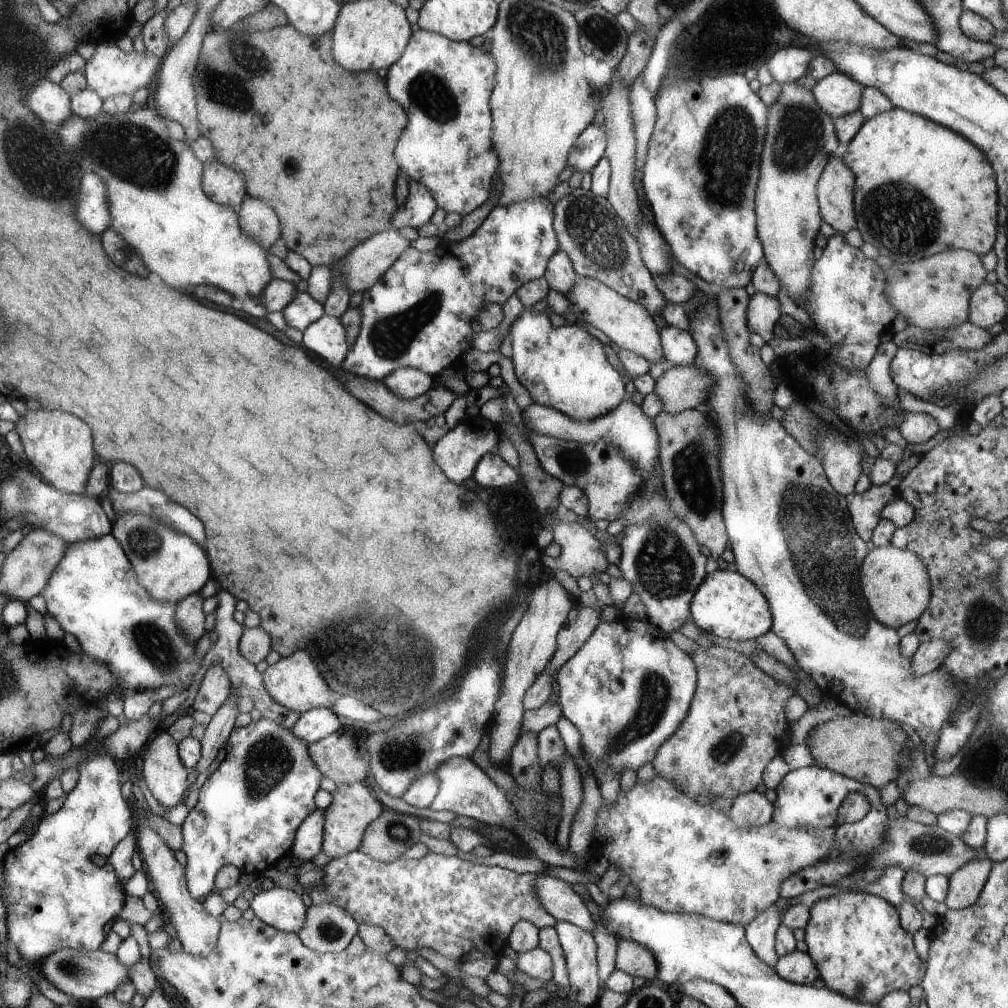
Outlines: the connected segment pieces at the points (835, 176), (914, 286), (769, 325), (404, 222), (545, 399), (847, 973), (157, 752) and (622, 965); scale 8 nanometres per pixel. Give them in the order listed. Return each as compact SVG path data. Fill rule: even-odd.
M840 153L826 163L816 187L821 217L840 234L857 228L853 192L854 173L844 164Z
M950 249L911 263L893 264L893 268L886 271L886 296L899 310L898 316L906 318L907 326L914 325L924 331L952 328L968 321L972 293L985 281L987 272L981 256L964 249Z
M751 291L746 314L748 330L760 334L765 341L768 341L774 336L774 324L778 322L782 310L777 297L772 298Z
M410 182L406 204L393 216L393 226L397 230L410 227L415 230L430 220L438 203L433 192L422 183Z
M524 308L511 324L509 332L513 340L511 360L520 384L528 390L534 403L555 408L558 412L577 421L594 420L613 411L624 400L626 380L608 362L602 343L576 323L556 327L548 315L549 311L534 314L531 308Z
M855 891L821 899L811 906L810 912L804 941L808 947L807 953L819 972L818 978L824 981L827 989L878 1006L889 992L907 991L921 984L927 962L918 955L913 934L906 932L899 923L899 914L894 905L876 895Z
M164 731L144 747L142 776L154 798L164 806L184 802L190 770L181 760L174 737Z
M618 939L615 956L616 969L634 976L642 976L647 982L655 982L658 970L653 952L631 940Z

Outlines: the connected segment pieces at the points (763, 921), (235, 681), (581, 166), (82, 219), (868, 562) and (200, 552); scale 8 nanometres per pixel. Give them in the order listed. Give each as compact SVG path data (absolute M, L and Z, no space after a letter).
M779 897L773 905L758 913L758 916L745 926L745 937L754 954L772 968L779 959L775 949L775 934L782 924L780 910L785 907L786 901L789 900Z
M222 589L218 590L219 594L219 605L216 609L216 621L214 625L214 631L218 633L218 640L212 644L212 647L205 654L203 665L198 673L195 674L191 686L198 690L201 685L201 680L205 675L206 669L212 663L220 663L224 670L228 673L231 686L235 688L237 695L240 697L248 697L254 703L256 709L258 709L264 718L276 721L282 725L282 728L291 729L296 721L300 718L299 712L294 712L292 709L282 706L267 689L266 683L263 679L263 674L260 673L255 665L248 662L240 651L240 638L244 632L246 626L236 622L234 619L234 610L236 610L236 597L233 597L229 592Z
M592 121L576 138L569 152L567 164L572 166L574 171L590 172L604 157L606 147L606 127Z
M83 173L76 192L76 218L80 226L92 234L100 234L108 228L109 203L107 188L94 173Z
M890 544L869 550L862 561L859 578L863 595L875 619L894 630L918 620L931 599L931 580L927 568L915 552L902 546Z
M126 513L118 515L113 521L112 536L122 544L141 580L142 586L159 603L177 604L190 595L200 593L202 586L210 580L210 570L206 552L197 540L178 532L170 525L162 524L158 519L146 513Z

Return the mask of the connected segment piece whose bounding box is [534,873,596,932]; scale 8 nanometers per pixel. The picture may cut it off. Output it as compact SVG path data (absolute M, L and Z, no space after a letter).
M542 873L536 876L535 895L550 916L557 922L567 922L581 929L593 931L596 923L592 920L581 896L572 889L570 883Z

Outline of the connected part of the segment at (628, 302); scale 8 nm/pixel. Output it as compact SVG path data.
M580 276L566 300L568 302L566 311L573 312L578 321L585 320L594 328L602 330L620 349L640 355L651 365L658 362L667 365L663 356L659 328L654 323L653 316L639 302L619 295L614 289L608 288L600 281Z

